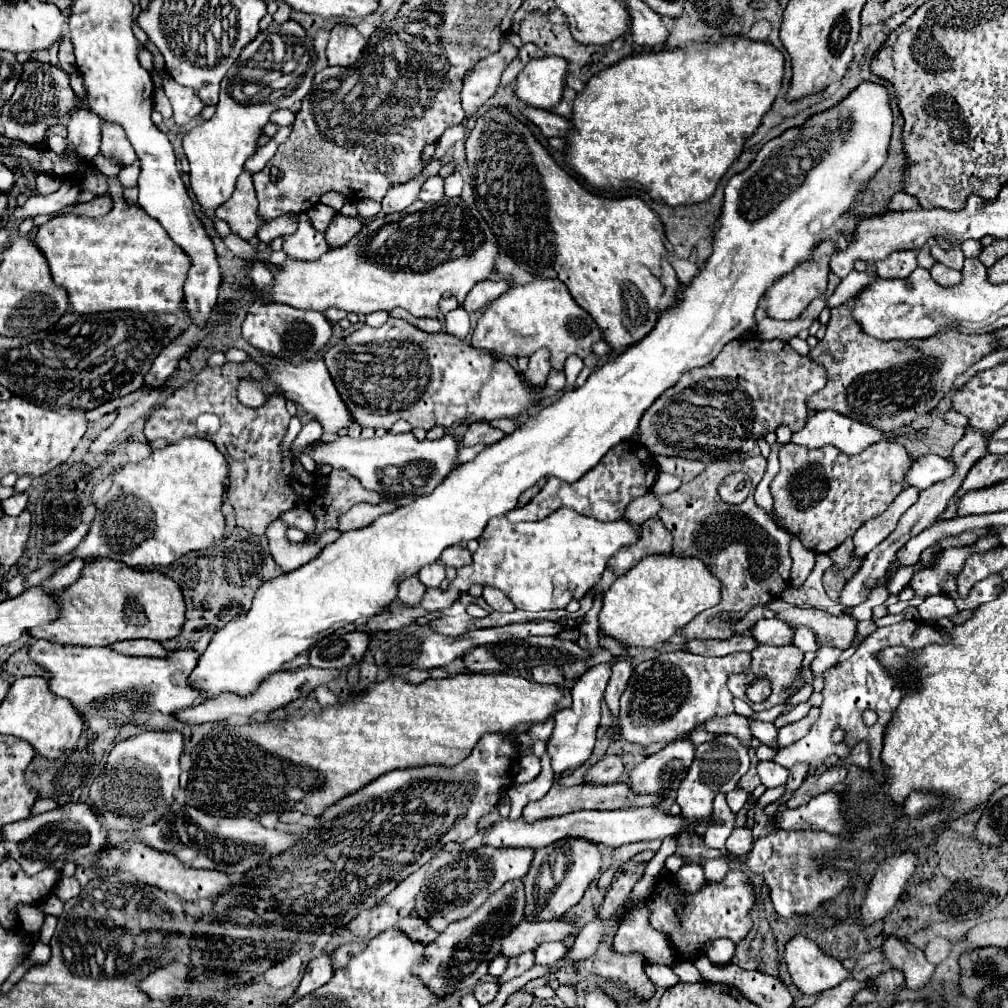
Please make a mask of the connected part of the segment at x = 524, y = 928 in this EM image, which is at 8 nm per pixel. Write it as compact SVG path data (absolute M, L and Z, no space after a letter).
M567 920L521 922L507 936L501 938L501 954L513 958L527 950L535 950L541 942L563 940L569 934L571 934L571 922Z

